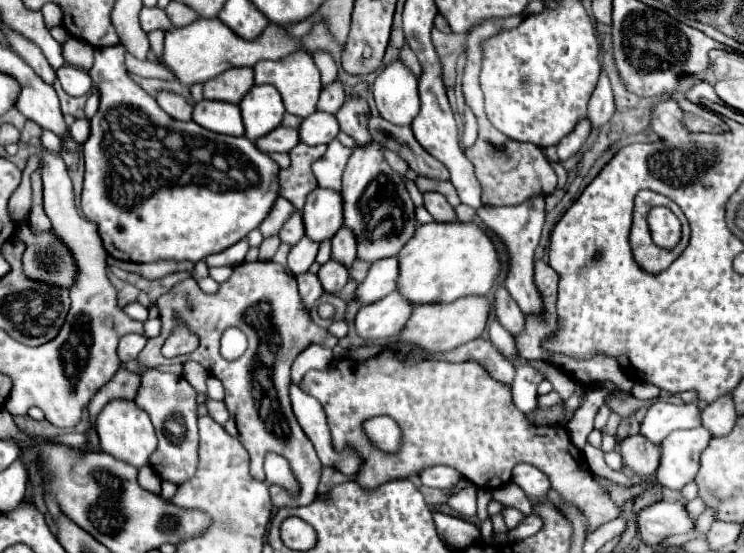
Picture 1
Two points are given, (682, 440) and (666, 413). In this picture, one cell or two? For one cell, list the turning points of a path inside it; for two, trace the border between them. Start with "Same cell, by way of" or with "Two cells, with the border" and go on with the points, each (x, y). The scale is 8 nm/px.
Two cells, with the border (660, 446), (660, 444), (665, 440), (665, 437), (668, 437), (672, 432), (677, 432), (678, 430), (696, 429), (697, 427), (701, 426)

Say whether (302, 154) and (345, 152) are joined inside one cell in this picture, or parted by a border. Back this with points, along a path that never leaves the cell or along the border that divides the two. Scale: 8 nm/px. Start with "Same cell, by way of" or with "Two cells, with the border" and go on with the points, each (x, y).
Two cells, with the border (318, 187), (317, 178), (313, 173), (312, 166), (313, 163), (317, 161), (317, 159), (320, 159), (326, 153), (327, 145)

